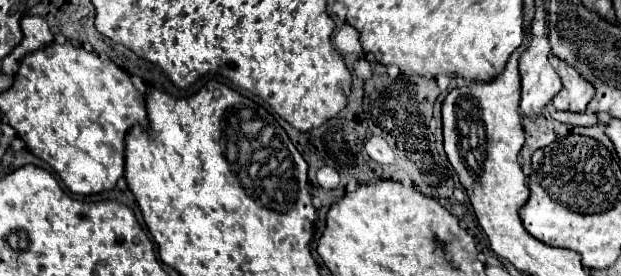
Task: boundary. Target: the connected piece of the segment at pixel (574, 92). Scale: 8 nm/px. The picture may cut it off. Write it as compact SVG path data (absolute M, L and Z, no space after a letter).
M551 56L551 66L559 72L559 78L563 82L561 92L551 100L551 104L557 110L569 110L569 112L585 112L587 104L595 96L595 88L577 74L575 68L565 64L563 60Z

